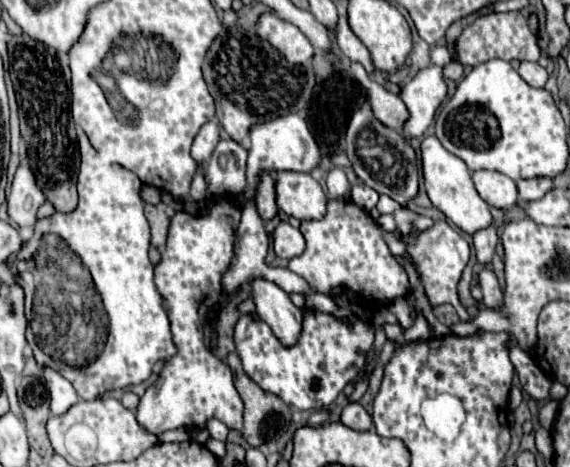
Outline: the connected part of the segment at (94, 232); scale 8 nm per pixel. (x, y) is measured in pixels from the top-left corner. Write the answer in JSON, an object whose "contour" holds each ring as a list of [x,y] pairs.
{"contour":[[[78,129],[78,145],[82,155],[78,175],[78,209],[68,215],[54,213],[52,217],[40,219],[36,223],[34,237],[26,243],[26,257],[22,259],[32,257],[46,235],[60,235],[62,241],[82,259],[92,275],[98,293],[102,295],[104,311],[110,321],[108,339],[104,351],[88,367],[70,367],[54,361],[36,345],[30,329],[26,333],[26,339],[40,367],[52,367],[74,385],[80,399],[92,401],[108,391],[146,381],[154,365],[158,361],[170,359],[176,353],[176,347],[172,343],[164,299],[154,285],[154,265],[148,259],[150,225],[144,217],[144,201],[140,199],[142,181],[124,167],[106,165],[98,157],[82,129]]]}

